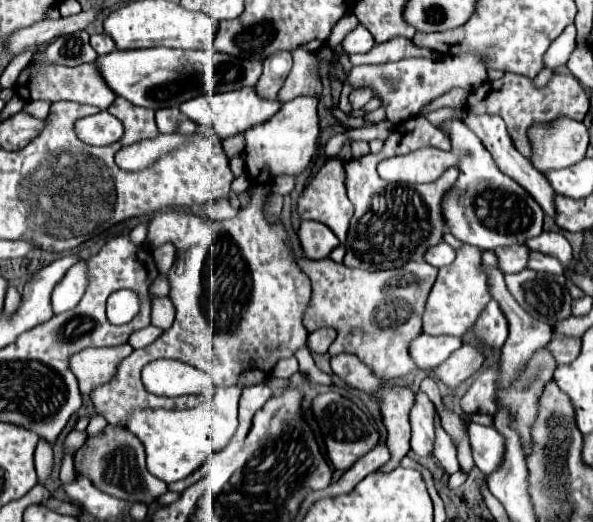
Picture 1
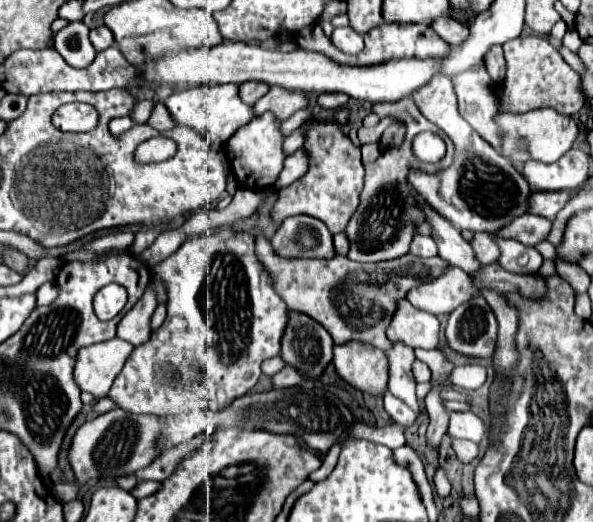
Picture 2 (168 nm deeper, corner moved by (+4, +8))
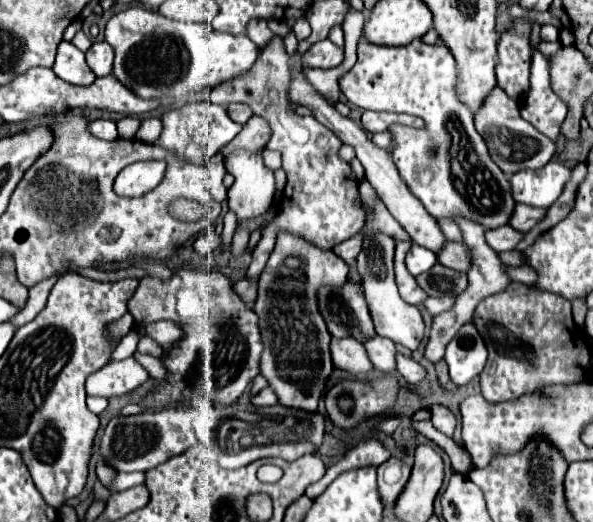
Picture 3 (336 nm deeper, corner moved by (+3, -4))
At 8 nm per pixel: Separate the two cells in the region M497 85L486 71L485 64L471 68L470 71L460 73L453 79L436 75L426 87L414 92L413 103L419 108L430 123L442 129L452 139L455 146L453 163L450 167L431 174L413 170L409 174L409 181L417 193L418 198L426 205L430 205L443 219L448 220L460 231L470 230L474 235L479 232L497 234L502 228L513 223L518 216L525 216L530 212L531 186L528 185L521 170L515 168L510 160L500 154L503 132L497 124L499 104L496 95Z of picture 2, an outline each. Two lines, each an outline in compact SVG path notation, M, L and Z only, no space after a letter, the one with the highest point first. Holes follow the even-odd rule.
M485 64L456 75L451 82L462 118L470 123L471 128L486 143L497 150L501 149L503 132L497 124L500 111L496 95L497 85L490 78Z
M436 75L426 87L414 92L413 103L430 123L442 129L455 146L453 163L450 167L431 174L413 170L409 181L418 198L430 205L443 219L448 220L460 231L470 230L497 234L513 223L518 216L530 212L531 186L521 170L515 168L500 151L483 140L470 123L459 113L457 95L453 82L443 75Z

